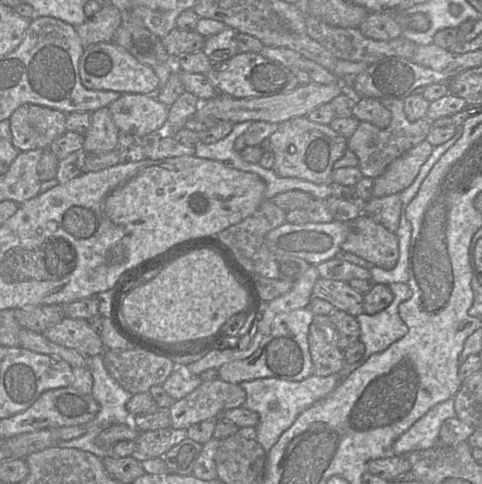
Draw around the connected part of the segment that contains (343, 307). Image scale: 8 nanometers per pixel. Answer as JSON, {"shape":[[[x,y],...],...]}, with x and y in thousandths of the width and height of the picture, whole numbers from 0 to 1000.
{"shape":[[[662,574],[649,593],[647,616],[670,618],[697,638],[734,655],[755,647],[755,612],[728,595],[720,583]]]}

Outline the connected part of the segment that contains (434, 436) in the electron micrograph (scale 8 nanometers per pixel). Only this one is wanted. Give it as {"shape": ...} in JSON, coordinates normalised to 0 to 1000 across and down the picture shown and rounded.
{"shape":[[[940,822],[907,835],[824,905],[815,917],[820,940],[842,942],[857,932],[873,932],[900,924],[911,909],[915,878],[925,866],[938,862],[946,862]]]}

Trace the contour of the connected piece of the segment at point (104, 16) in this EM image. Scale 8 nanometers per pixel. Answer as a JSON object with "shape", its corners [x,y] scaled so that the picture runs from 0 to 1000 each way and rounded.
{"shape":[[[230,10],[214,12],[191,35],[158,58],[172,97],[207,87],[230,87],[253,50],[249,23]]]}

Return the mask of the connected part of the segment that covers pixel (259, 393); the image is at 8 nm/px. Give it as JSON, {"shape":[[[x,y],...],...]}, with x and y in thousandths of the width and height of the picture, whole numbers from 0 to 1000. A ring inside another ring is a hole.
{"shape":[[[749,740],[739,750],[716,752],[701,771],[678,779],[645,775],[618,789],[575,781],[537,781],[496,791],[496,798],[510,812],[510,826],[502,841],[531,851],[537,857],[537,872],[529,882],[533,895],[531,909],[541,917],[550,934],[558,936],[585,895],[610,874],[622,853],[685,814],[705,789],[716,785],[712,779],[722,773],[724,767],[732,762],[739,764],[755,750],[757,744]],[[562,831],[575,831],[577,843],[571,847],[560,845],[558,835]]]}

